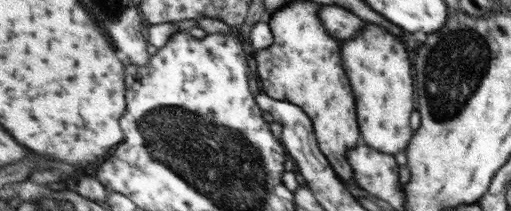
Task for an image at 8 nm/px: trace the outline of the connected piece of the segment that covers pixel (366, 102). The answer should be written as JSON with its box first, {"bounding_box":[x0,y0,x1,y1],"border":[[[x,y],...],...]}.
{"bounding_box":[344,23,414,157],"border":[[[366,23],[356,37],[344,41],[344,65],[348,65],[348,77],[356,85],[356,101],[360,101],[360,117],[364,117],[362,143],[395,157],[412,137],[408,119],[414,111],[414,81],[404,43],[384,27]]]}

